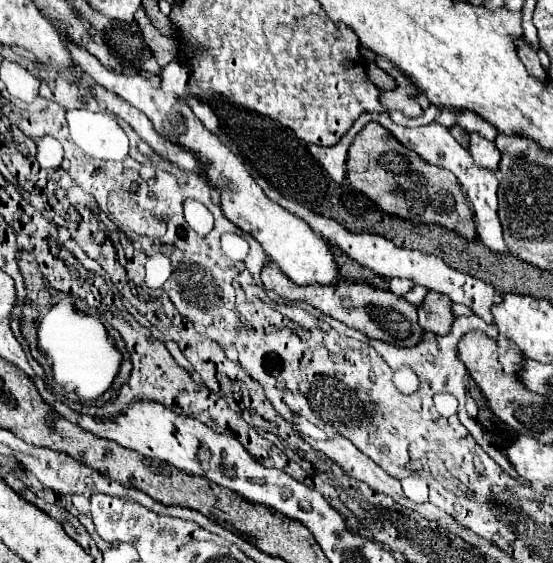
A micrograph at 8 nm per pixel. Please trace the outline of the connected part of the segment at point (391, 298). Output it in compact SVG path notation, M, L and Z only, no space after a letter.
M266 263L260 271L260 279L266 289L276 291L280 297L290 301L306 301L308 305L320 309L322 313L342 321L348 327L362 331L368 339L378 339L398 347L412 347L422 339L422 329L418 327L416 307L406 303L402 297L396 297L390 291L372 287L368 283L348 283L340 279L340 285L296 285L292 283L274 263Z

